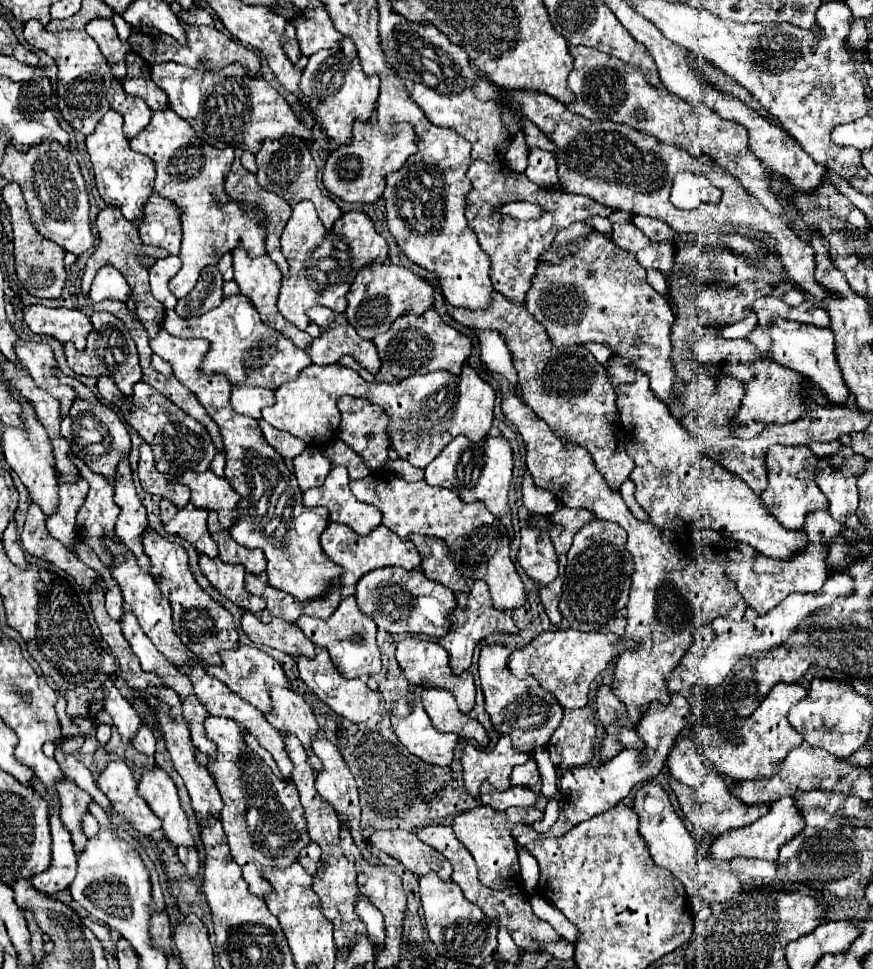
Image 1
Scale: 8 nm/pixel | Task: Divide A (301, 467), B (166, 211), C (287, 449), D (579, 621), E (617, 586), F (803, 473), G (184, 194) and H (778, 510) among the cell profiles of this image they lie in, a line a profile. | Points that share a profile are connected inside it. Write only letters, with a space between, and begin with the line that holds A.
A
B
C
D E
F H
G

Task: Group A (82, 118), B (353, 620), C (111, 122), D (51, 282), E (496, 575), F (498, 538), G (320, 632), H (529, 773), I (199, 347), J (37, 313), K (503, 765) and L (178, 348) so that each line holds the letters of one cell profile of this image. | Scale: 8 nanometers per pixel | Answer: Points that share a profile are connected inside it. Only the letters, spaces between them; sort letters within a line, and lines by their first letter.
A
B G
C
D
E F
H
I L
J
K

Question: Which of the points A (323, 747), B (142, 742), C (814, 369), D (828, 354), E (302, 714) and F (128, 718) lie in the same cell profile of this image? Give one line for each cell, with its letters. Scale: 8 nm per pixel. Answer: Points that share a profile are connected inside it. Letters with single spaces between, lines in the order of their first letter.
A
B
C D
E
F

